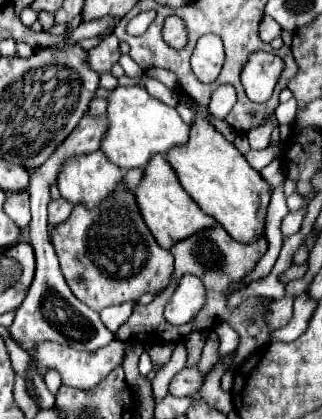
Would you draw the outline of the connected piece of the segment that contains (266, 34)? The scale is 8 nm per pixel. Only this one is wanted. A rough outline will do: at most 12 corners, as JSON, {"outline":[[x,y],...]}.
{"outline":[[270,16],[260,24],[260,38],[270,42],[282,34],[282,26]]}

